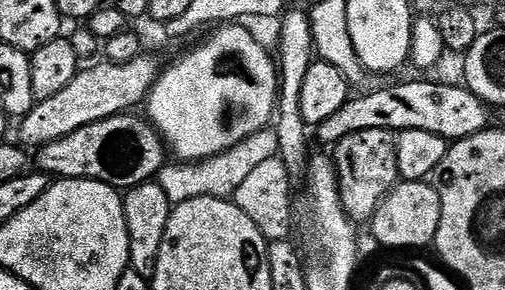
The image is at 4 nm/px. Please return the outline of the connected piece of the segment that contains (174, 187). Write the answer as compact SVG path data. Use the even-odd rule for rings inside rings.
M275 131L255 132L248 140L243 140L228 152L212 156L209 160L195 162L168 162L157 174L155 183L166 190L166 198L170 198L173 206L193 200L194 198L232 198L242 182L266 159L278 156L280 143Z

